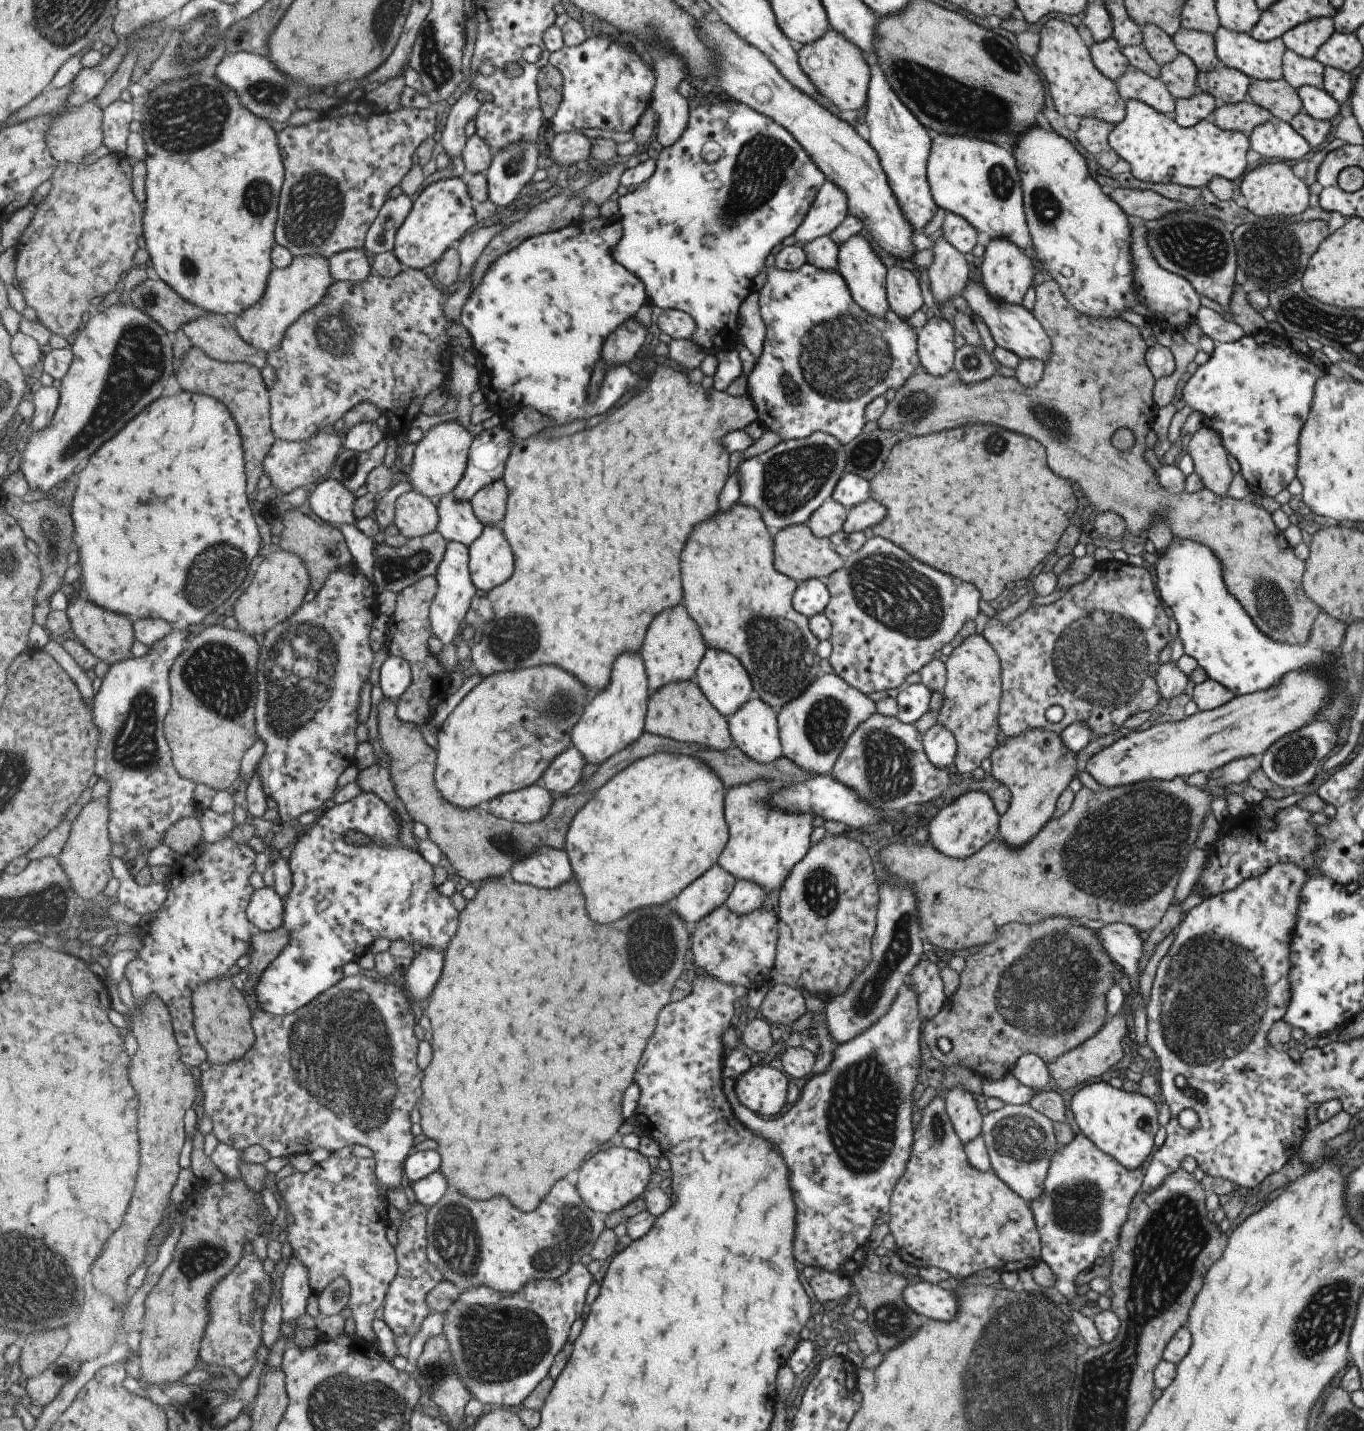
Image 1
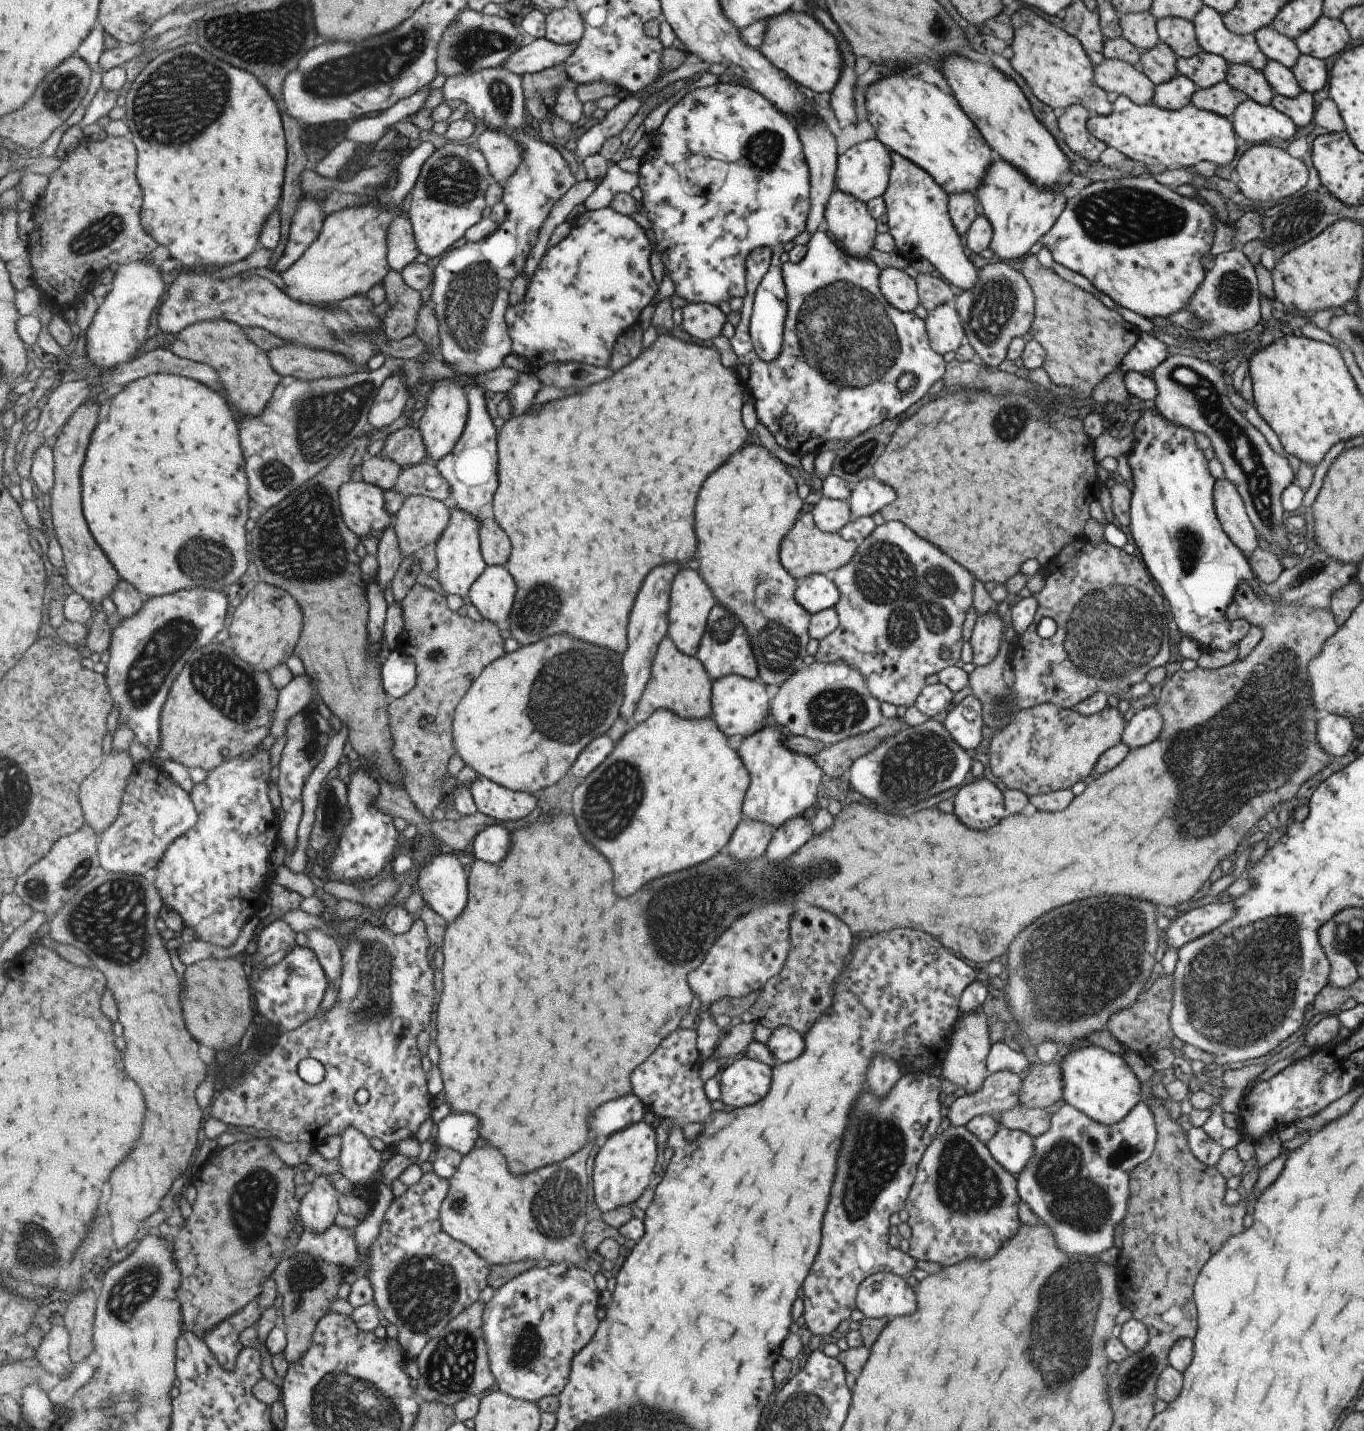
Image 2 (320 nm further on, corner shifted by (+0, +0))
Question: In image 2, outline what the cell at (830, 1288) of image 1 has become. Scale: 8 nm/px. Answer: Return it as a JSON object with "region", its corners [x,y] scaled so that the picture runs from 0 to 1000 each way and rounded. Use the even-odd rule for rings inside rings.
{"region":[[[646,888],[635,892],[630,897],[627,913],[633,920],[665,920],[671,917],[671,906],[663,892]]]}

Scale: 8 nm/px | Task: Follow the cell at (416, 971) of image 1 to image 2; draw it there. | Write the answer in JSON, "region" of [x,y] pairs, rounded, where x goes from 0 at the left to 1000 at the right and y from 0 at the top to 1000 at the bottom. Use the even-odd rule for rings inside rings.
{"region":[[[318,595],[312,601],[306,611],[307,624],[314,633],[330,646],[341,636],[345,626],[344,606],[339,605],[337,596]]]}

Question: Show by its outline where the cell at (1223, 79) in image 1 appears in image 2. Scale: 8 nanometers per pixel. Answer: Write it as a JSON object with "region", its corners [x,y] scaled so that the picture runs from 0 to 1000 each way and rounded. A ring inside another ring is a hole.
{"region":[[[882,35],[872,40],[861,41],[863,52],[872,55],[878,62],[883,62],[897,57],[900,46],[895,39]]]}

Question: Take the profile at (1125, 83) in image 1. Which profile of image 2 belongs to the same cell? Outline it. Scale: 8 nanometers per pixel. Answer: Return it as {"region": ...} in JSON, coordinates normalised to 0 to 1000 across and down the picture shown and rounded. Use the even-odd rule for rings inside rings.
{"region":[[[809,41],[801,47],[802,58],[811,65],[825,66],[832,73],[843,71],[846,59],[834,47],[819,41]]]}

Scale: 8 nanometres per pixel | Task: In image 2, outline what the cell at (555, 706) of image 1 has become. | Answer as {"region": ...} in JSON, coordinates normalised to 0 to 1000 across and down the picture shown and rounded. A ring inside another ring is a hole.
{"region":[[[408,443],[404,446],[396,447],[394,450],[381,451],[378,455],[372,456],[365,460],[359,466],[354,468],[350,477],[345,480],[345,482],[339,489],[339,492],[335,496],[333,502],[333,518],[336,521],[336,527],[340,531],[341,534],[347,537],[351,542],[356,542],[359,545],[369,549],[370,551],[378,553],[384,553],[395,556],[397,551],[404,550],[407,546],[411,547],[414,544],[414,541],[421,535],[424,528],[433,521],[433,519],[446,510],[448,505],[452,502],[457,488],[457,471],[456,464],[454,464],[454,458],[451,455],[446,453],[426,449],[417,443]]]}

